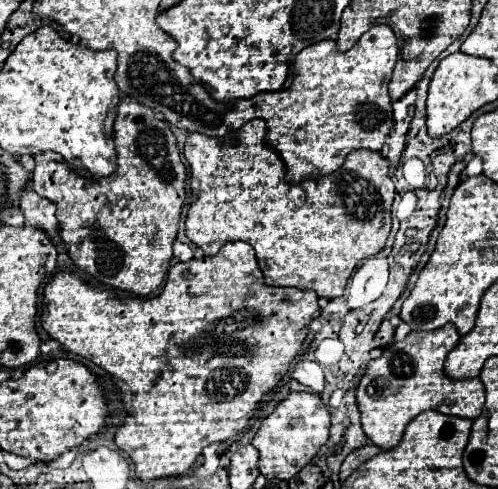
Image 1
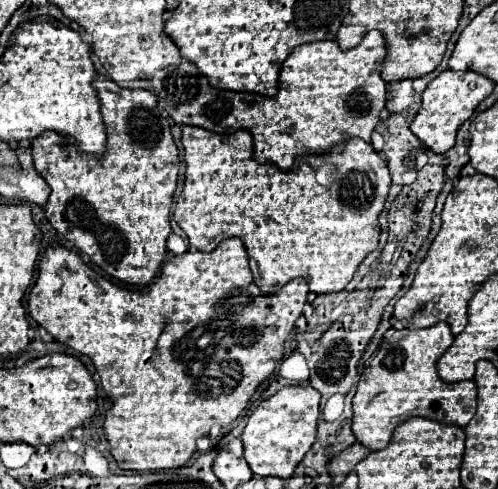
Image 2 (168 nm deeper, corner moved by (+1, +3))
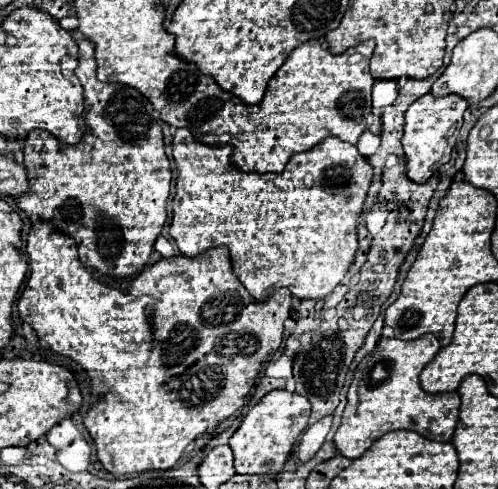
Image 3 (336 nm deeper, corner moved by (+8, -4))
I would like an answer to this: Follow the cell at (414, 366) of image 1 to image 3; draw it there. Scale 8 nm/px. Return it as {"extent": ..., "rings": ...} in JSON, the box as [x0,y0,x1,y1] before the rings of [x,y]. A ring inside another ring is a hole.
{"extent":[334,333,460,457],"rings":[[[432,333],[412,341],[382,337],[374,351],[360,361],[348,391],[348,405],[342,413],[342,425],[334,435],[334,445],[344,457],[360,457],[372,447],[376,439],[396,429],[410,429],[432,441],[452,439],[456,423],[460,419],[460,395],[432,395],[424,393],[420,385],[422,369],[434,359],[438,351],[440,343]]]}

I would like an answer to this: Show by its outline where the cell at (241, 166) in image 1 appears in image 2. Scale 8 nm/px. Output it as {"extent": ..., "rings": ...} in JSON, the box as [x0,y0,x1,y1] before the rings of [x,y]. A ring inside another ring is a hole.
{"extent":[173,126,391,294],"rings":[[[185,126],[183,128],[183,148],[185,148],[187,170],[185,170],[185,186],[183,186],[183,192],[177,198],[175,212],[173,212],[175,222],[187,234],[189,244],[195,246],[197,250],[203,250],[203,252],[213,252],[227,238],[233,238],[233,236],[241,238],[243,244],[245,244],[249,260],[257,262],[257,264],[251,264],[251,272],[253,272],[253,280],[259,286],[261,294],[273,294],[293,278],[305,278],[307,284],[309,284],[309,290],[315,292],[315,294],[341,292],[349,284],[349,280],[353,278],[353,274],[357,272],[357,268],[365,260],[365,256],[377,248],[377,242],[379,242],[379,220],[377,218],[379,218],[379,214],[385,206],[385,198],[387,198],[387,192],[389,192],[389,186],[391,186],[391,178],[389,178],[385,158],[379,152],[375,152],[375,148],[369,142],[359,140],[359,138],[347,138],[343,144],[331,148],[325,154],[299,155],[292,169],[286,172],[275,168],[273,164],[271,166],[269,164],[257,164],[253,160],[253,138],[245,130],[223,136],[223,134],[215,134],[215,132],[209,132],[205,128],[199,128],[199,126]]]}

